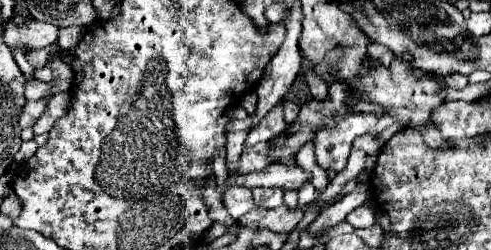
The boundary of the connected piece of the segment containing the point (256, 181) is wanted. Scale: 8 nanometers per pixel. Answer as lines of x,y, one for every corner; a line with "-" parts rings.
273,164
263,172
247,174
247,176
229,176
227,186
245,186
245,188
281,188
281,190
299,190
303,184
311,182
311,174
305,172
301,166
293,164

